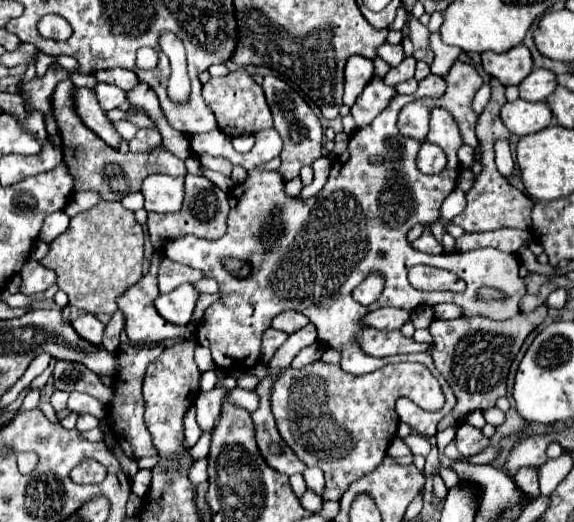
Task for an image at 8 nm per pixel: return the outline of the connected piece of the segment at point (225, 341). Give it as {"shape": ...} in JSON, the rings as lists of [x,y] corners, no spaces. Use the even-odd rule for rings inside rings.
{"shape":[[[429,75],[419,81],[419,89],[413,95],[395,95],[385,111],[381,111],[367,127],[357,129],[349,139],[349,149],[333,161],[331,175],[327,185],[309,199],[291,197],[285,193],[285,179],[279,171],[259,171],[257,167],[279,157],[281,137],[275,129],[265,129],[255,135],[255,145],[247,153],[233,149],[231,139],[215,129],[211,133],[197,133],[189,137],[191,151],[195,155],[209,153],[215,157],[225,157],[235,165],[243,165],[247,179],[229,191],[229,219],[227,233],[209,243],[193,235],[183,235],[165,243],[163,253],[173,261],[195,267],[203,271],[203,277],[211,277],[219,283],[221,297],[211,303],[203,315],[203,323],[197,331],[197,341],[207,345],[213,361],[219,369],[247,369],[255,367],[261,357],[261,333],[271,325],[271,319],[281,311],[299,311],[307,315],[317,331],[319,343],[341,349],[341,369],[351,375],[365,375],[385,365],[417,361],[423,363],[439,381],[445,407],[439,411],[425,411],[411,399],[397,401],[399,421],[407,423],[413,431],[421,435],[435,435],[437,423],[455,407],[455,395],[443,375],[433,367],[429,355],[393,355],[375,359],[355,345],[357,329],[361,329],[361,317],[379,307],[395,307],[413,311],[419,305],[439,305],[439,303],[457,303],[463,307],[465,317],[485,315],[493,319],[509,319],[519,313],[519,299],[525,295],[525,281],[519,277],[519,259],[495,249],[475,249],[475,251],[455,251],[449,255],[427,255],[415,251],[405,235],[415,223],[435,223],[439,219],[439,207],[449,195],[461,171],[457,151],[463,145],[461,131],[453,121],[453,115],[445,109],[431,111],[431,129],[425,141],[441,147],[447,155],[447,165],[441,173],[425,175],[419,171],[415,159],[421,149],[421,141],[403,137],[397,131],[397,113],[399,109],[417,99],[417,97],[441,97],[445,93],[443,77]],[[371,155],[381,157],[381,163],[371,163]],[[377,201],[379,201],[379,219],[377,219]],[[223,259],[243,259],[249,263],[251,273],[243,279],[231,275]],[[413,265],[431,265],[441,269],[453,269],[457,277],[467,283],[465,293],[451,291],[417,291],[409,279],[407,271]],[[283,267],[283,273],[277,273]],[[381,271],[385,275],[385,289],[381,297],[371,305],[359,305],[351,301],[351,291],[357,287],[367,273]],[[481,287],[493,287],[505,293],[505,301],[481,301],[477,297]]]}

